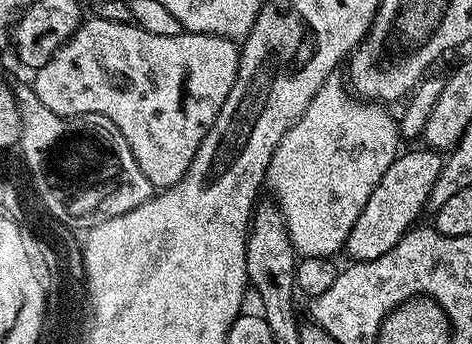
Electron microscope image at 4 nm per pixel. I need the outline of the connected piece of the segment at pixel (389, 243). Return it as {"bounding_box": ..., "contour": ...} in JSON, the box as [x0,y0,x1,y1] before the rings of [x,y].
{"bounding_box":[343,149,443,263],"contour":[[[432,149],[421,151],[402,150],[397,159],[379,177],[379,185],[371,189],[371,197],[367,197],[367,205],[363,205],[363,213],[359,213],[355,225],[351,225],[351,233],[343,248],[350,260],[358,263],[375,261],[375,257],[383,257],[387,249],[395,249],[395,245],[407,234],[410,227],[429,205],[431,189],[435,189],[435,181],[439,181],[439,173],[443,162],[442,156]]]}

